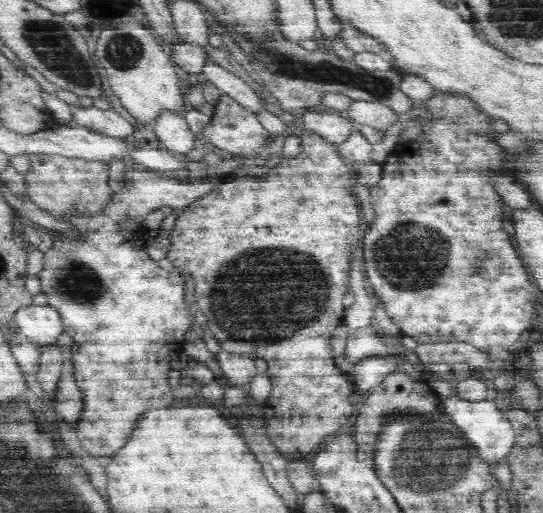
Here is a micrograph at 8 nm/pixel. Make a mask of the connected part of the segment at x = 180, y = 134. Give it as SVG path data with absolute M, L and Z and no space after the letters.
M163 109L153 121L153 129L165 149L190 156L195 149L196 136L189 128L183 114Z

